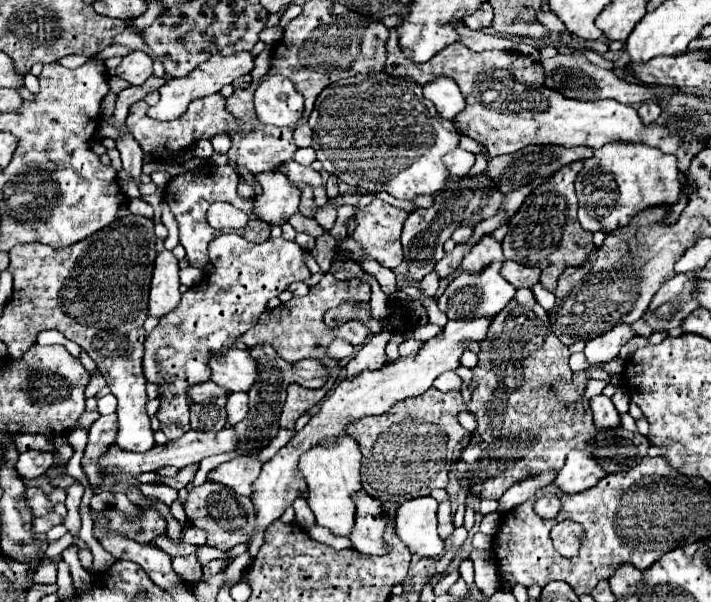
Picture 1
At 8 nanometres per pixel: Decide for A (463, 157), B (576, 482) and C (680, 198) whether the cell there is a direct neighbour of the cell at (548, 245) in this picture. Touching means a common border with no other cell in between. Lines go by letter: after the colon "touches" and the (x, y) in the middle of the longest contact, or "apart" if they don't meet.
A: apart
B: apart
C: touches (578, 203)

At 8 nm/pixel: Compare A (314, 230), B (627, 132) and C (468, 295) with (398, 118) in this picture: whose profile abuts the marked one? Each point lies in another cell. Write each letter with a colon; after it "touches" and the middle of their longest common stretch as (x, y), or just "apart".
A: apart
B: touches (391, 74)
C: apart

